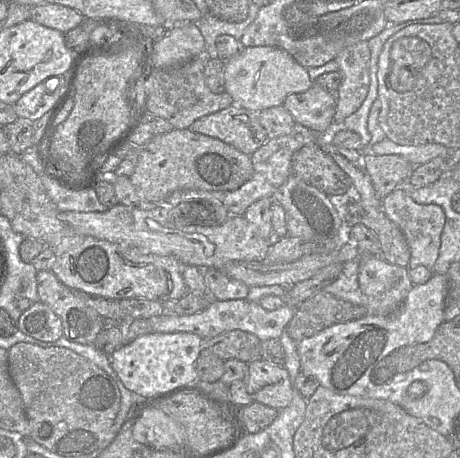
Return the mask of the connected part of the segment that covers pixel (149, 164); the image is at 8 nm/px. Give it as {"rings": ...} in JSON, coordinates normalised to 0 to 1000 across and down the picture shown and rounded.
{"rings":[[[376,282],[337,295],[302,328],[293,371],[280,389],[304,432],[350,445],[385,415],[509,417],[548,382],[546,338],[465,299],[413,282]]]}

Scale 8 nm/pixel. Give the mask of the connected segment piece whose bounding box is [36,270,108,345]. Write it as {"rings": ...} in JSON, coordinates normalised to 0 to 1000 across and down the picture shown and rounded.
{"rings":[[[111,590],[83,592],[78,614],[87,657],[104,666],[135,701],[137,734],[161,749],[202,751],[211,734],[230,716],[235,703],[167,642],[176,635],[159,635],[137,622]]]}

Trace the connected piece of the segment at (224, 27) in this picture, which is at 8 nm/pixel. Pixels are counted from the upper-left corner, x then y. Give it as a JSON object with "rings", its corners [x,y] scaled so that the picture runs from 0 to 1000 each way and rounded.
{"rings":[[[550,2],[541,9],[541,26],[537,39],[526,48],[496,48],[478,44],[461,31],[441,33],[441,37],[424,52],[446,90],[446,111],[457,127],[472,127],[470,85],[480,76],[500,76],[522,90],[533,66],[557,41],[565,17]]]}

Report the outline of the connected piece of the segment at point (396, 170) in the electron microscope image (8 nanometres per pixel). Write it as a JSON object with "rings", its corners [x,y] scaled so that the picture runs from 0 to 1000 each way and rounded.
{"rings":[[[809,332],[789,334],[789,356],[828,434],[885,397],[902,365],[867,338],[815,338]]]}

